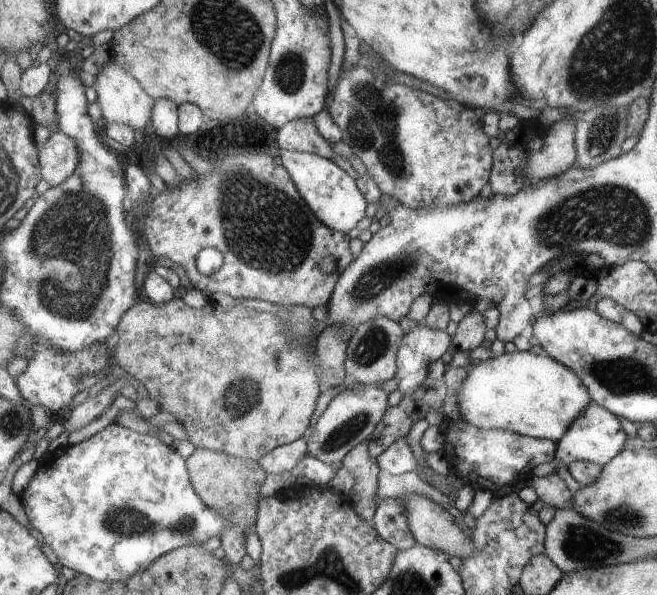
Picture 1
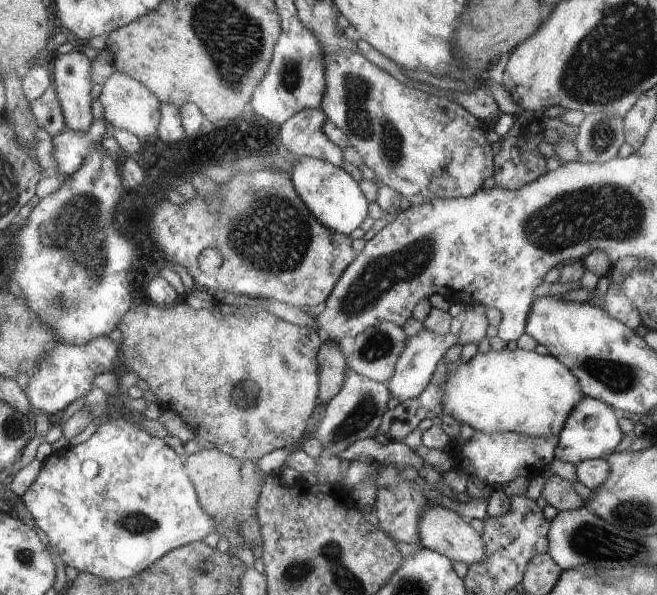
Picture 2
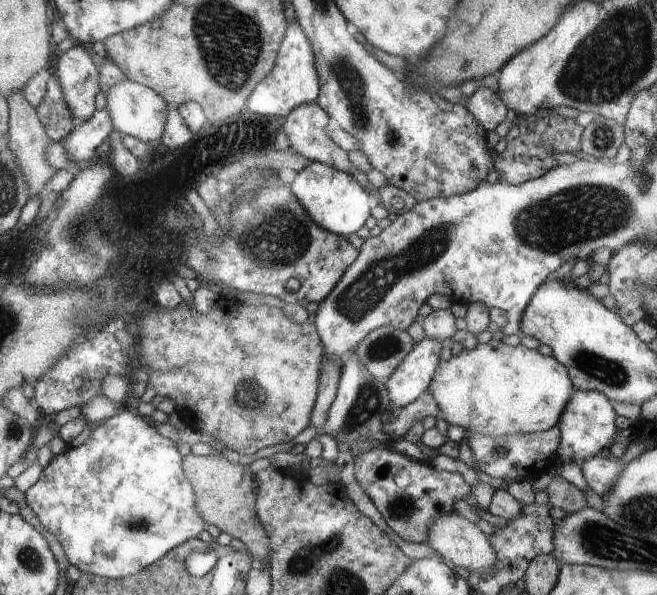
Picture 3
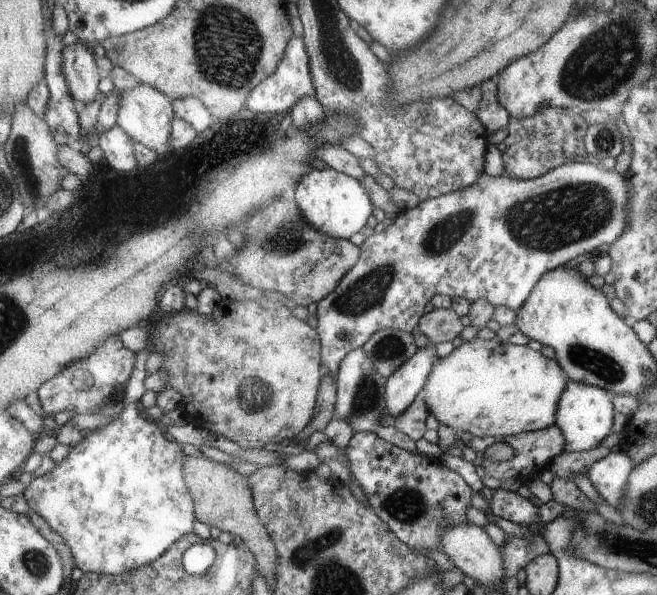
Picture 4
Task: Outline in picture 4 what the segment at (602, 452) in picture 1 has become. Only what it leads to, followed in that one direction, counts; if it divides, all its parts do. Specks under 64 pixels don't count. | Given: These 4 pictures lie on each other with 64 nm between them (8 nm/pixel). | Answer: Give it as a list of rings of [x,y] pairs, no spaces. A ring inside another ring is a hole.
[[[569,378],[569,388],[561,396],[561,404],[557,410],[555,424],[561,428],[565,438],[569,440],[569,446],[565,452],[587,452],[593,448],[599,448],[599,444],[611,434],[615,408],[611,402],[611,394],[605,388],[591,386],[585,382],[575,382]]]

